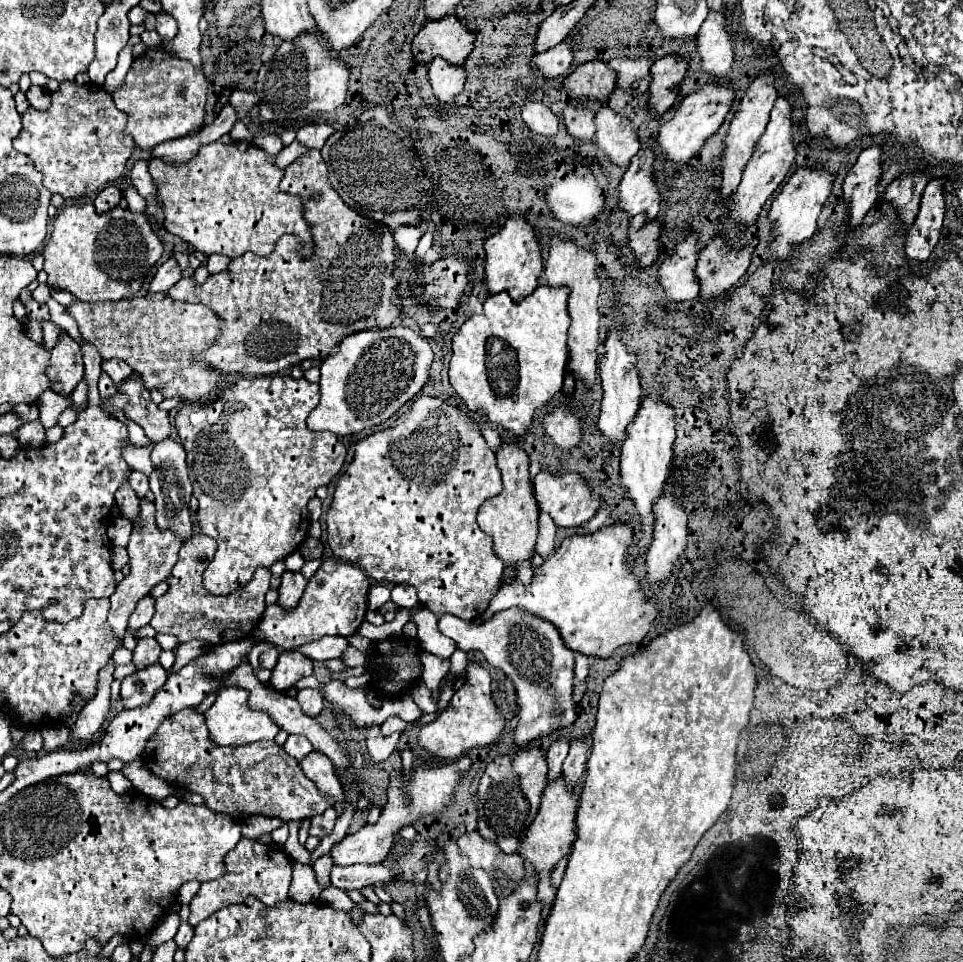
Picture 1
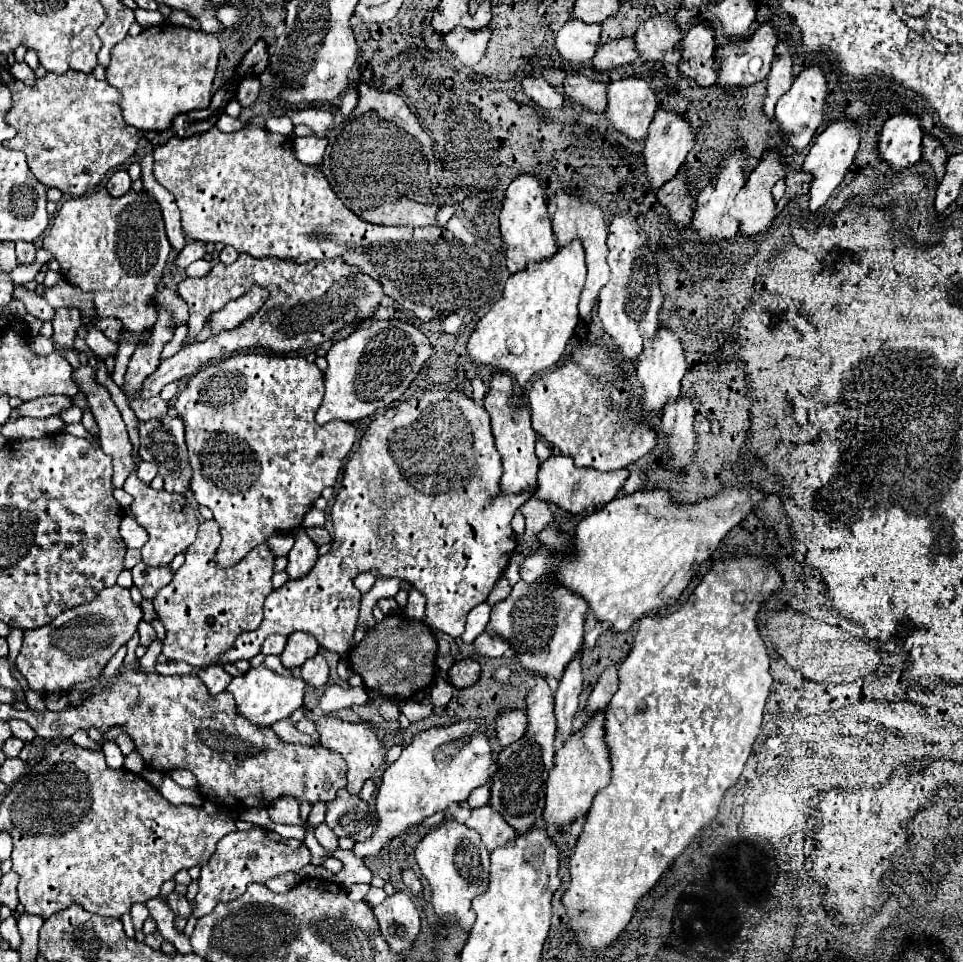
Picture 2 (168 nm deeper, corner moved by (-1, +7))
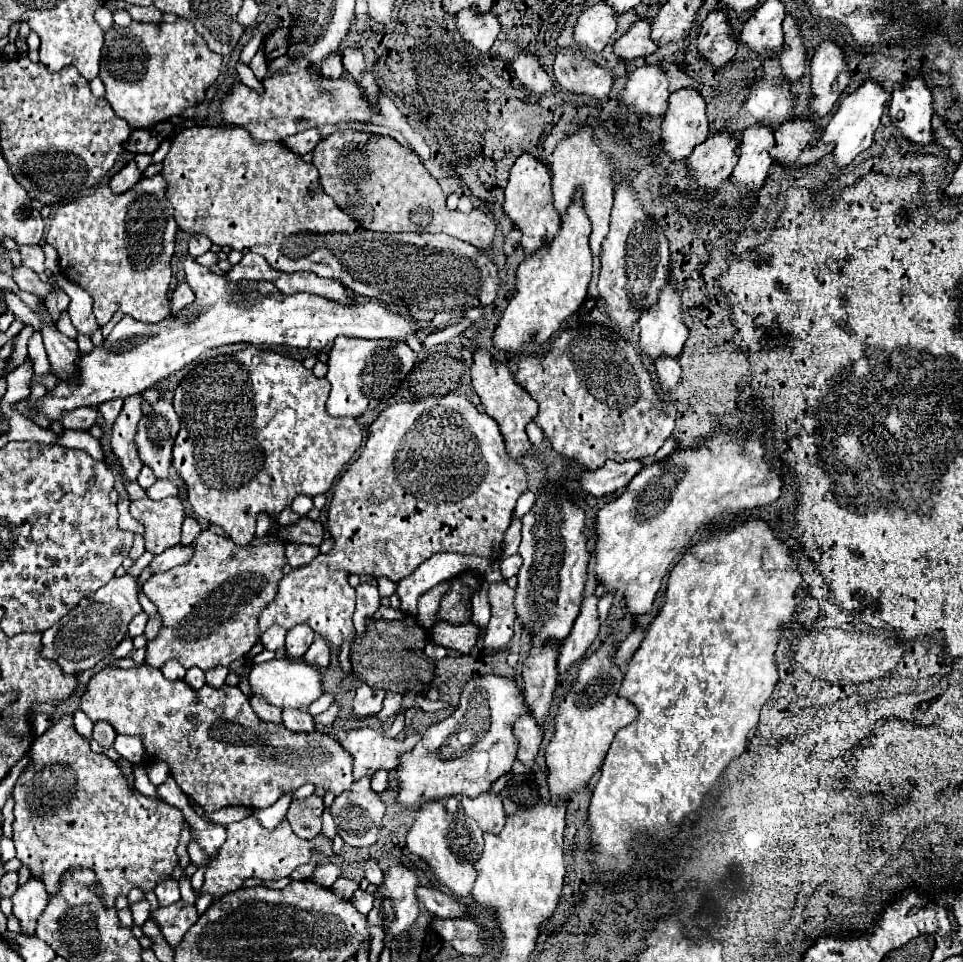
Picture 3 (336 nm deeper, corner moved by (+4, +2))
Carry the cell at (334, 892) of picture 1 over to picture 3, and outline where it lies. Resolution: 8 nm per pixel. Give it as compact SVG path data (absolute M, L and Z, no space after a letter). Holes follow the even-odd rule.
M394 864L384 874L384 884L374 894L374 908L368 914L368 922L384 928L386 938L400 938L418 918L418 900L414 890L418 878L414 870Z

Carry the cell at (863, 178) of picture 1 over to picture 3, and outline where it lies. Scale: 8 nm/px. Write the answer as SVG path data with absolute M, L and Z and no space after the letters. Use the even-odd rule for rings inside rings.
M922 78L904 86L894 86L888 106L890 120L896 120L898 132L912 144L930 144L930 118L932 118L932 94Z

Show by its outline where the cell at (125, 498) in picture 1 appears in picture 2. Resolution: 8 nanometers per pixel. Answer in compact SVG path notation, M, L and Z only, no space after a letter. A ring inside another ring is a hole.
M85 363L85 365L79 365L75 371L73 371L73 377L71 377L77 387L81 389L81 393L87 397L87 403L91 407L91 413L99 425L99 441L101 441L101 449L107 451L111 457L113 457L113 487L123 487L131 467L133 467L133 459L131 459L131 441L129 441L129 435L127 435L127 427L121 419L121 413L119 409L115 407L113 399L111 399L111 393L97 383L95 379L95 369Z

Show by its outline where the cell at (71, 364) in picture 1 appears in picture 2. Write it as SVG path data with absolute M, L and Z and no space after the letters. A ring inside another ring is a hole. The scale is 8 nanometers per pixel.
M59 307L59 309L55 309L51 323L55 329L53 341L71 349L77 329L81 325L81 311L77 307Z

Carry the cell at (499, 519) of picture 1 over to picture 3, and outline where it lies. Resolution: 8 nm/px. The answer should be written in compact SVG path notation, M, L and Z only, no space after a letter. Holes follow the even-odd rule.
M480 350L474 352L474 366L472 366L472 386L476 390L476 394L480 396L480 402L484 406L484 412L496 420L502 436L504 436L504 444L506 444L506 454L512 460L520 460L528 450L530 450L530 440L526 434L526 426L528 422L532 422L536 418L538 412L538 404L534 404L534 400L526 394L524 388L520 388L514 382L514 376L510 374L510 370L496 362L488 352Z

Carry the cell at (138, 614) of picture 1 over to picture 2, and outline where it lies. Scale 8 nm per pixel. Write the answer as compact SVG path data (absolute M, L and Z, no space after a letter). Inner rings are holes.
M143 561L137 563L131 569L131 573L133 573L133 583L141 589L141 595L145 599L153 599L155 593L161 587L169 585L171 579L173 579L173 571L169 569L169 565L165 565L165 567L149 567Z

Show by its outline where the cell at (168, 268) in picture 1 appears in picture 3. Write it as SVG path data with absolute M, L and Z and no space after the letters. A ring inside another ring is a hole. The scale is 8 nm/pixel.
M192 236L190 238L190 248L188 248L188 252L190 252L190 256L192 258L198 258L198 256L202 256L202 254L206 254L208 250L210 250L210 246L212 246L212 242L206 238L206 236Z

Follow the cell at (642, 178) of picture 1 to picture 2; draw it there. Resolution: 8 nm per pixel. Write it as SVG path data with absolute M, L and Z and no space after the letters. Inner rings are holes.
M659 109L655 115L655 121L649 127L649 137L645 143L645 167L647 167L647 177L649 177L649 187L651 189L661 189L669 179L673 179L683 165L687 153L695 145L695 129L691 127L689 119L683 115L677 115L671 109Z

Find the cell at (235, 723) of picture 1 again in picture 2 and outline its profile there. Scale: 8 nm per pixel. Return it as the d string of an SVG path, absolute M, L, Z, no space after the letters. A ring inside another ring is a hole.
M259 665L259 667L251 667L245 675L241 677L235 677L227 691L233 693L235 701L237 701L237 711L249 719L251 723L255 725L261 725L261 727L269 727L271 723L279 721L279 719L285 719L289 717L295 709L299 709L303 705L303 697L305 697L305 681L301 677L283 677L275 671L271 671L269 667L265 665Z

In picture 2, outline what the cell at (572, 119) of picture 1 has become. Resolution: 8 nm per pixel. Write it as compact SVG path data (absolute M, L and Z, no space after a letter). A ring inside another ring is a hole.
M575 73L563 81L563 87L573 101L589 107L591 111L603 111L607 107L607 85L601 81L593 81L583 73Z

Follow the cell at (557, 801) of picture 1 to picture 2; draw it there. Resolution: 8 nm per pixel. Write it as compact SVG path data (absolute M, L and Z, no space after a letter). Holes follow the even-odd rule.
M597 711L591 719L583 721L575 733L563 743L563 747L555 755L555 767L549 773L547 789L545 789L545 821L561 827L573 823L579 815L587 813L593 797L599 789L603 789L611 779L611 761L609 749L605 743L605 711Z

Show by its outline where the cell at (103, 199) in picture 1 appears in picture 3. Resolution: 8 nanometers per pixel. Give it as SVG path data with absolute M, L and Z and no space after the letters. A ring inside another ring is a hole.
M130 162L130 164L126 164L126 166L110 180L110 188L112 188L116 194L122 194L122 192L130 190L140 178L142 178L140 170L136 168L134 162Z

